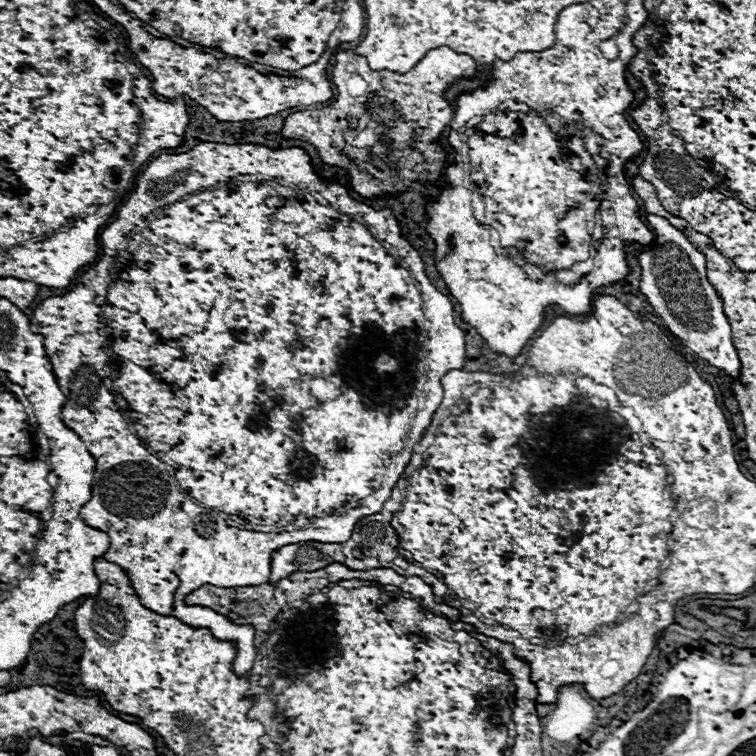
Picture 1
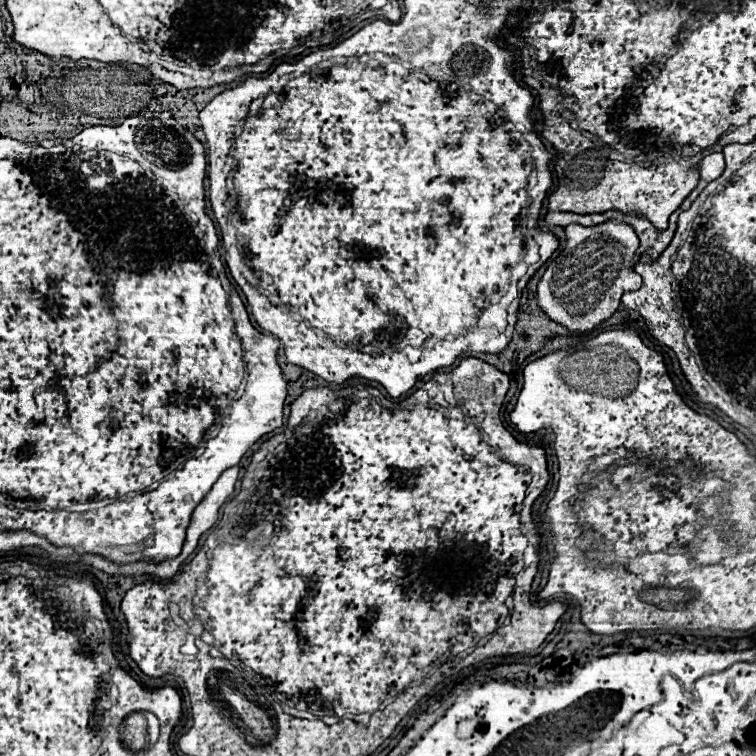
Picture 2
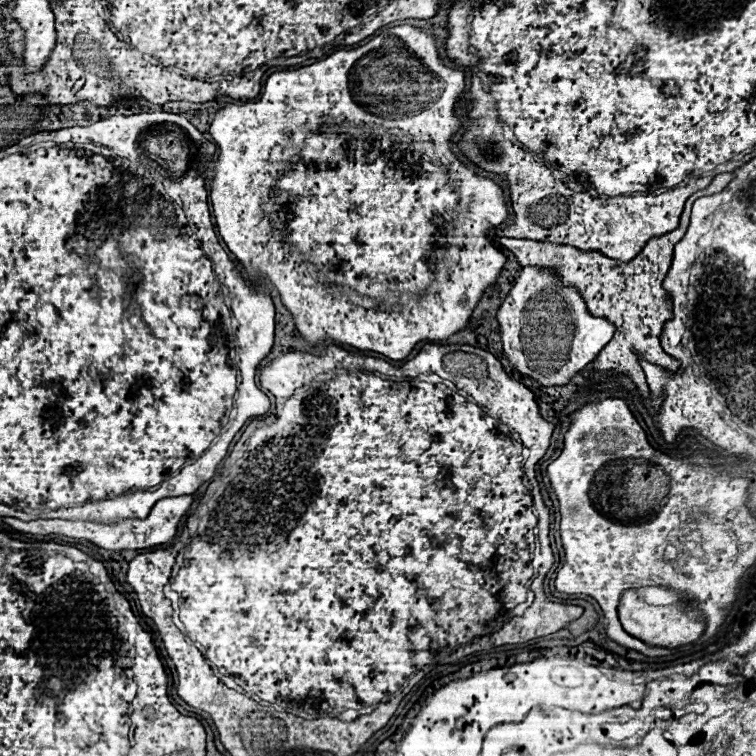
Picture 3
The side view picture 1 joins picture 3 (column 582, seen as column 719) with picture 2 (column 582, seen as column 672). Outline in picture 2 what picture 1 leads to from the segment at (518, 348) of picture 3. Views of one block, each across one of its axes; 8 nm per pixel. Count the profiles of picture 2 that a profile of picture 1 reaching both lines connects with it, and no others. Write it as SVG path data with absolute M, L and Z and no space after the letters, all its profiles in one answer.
M604 222L594 228L570 224L564 228L564 234L566 244L562 252L538 280L538 306L552 322L564 326L568 332L586 334L600 322L612 318L620 308L624 292L642 286L642 278L628 268L638 248L638 236L632 226L618 222Z

